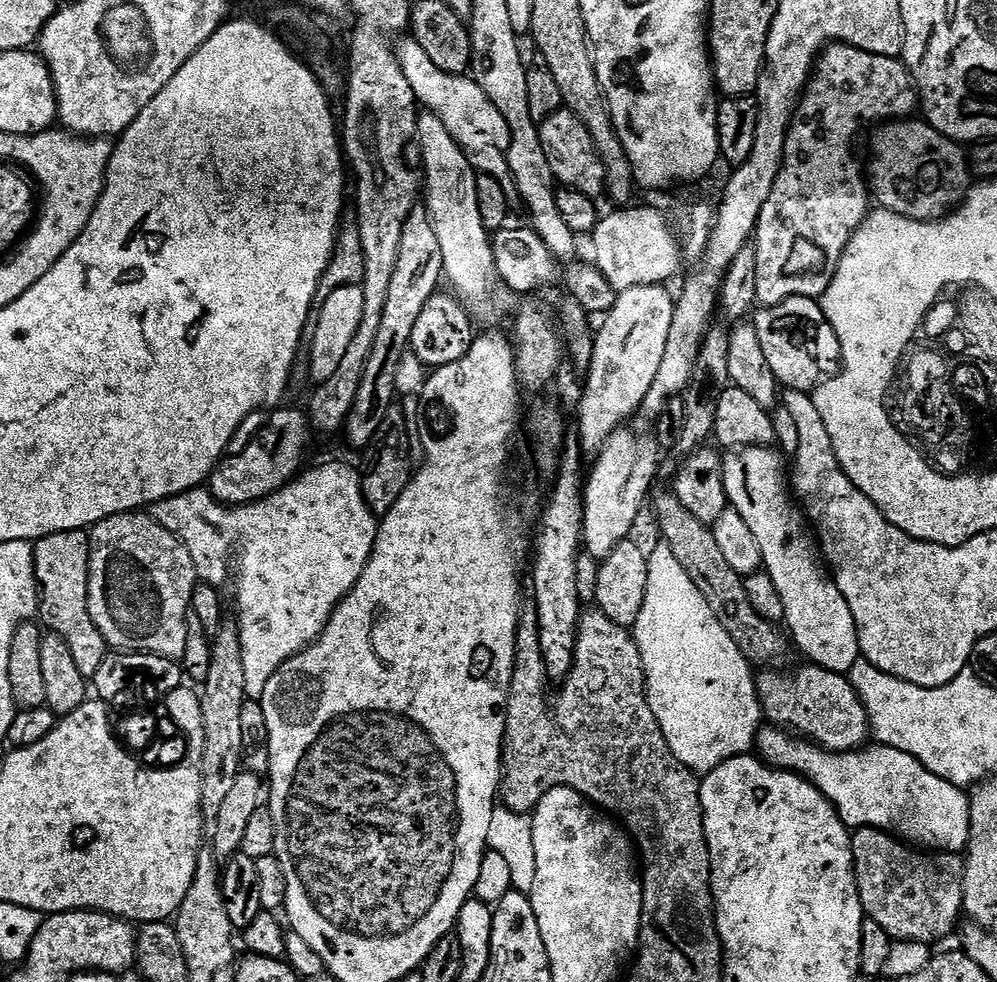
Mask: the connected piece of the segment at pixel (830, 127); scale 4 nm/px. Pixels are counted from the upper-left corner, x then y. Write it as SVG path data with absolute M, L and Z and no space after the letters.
M833 42L820 53L814 71L804 89L798 107L792 117L792 123L788 125L788 137L784 143L784 164L780 167L778 178L770 190L770 198L766 206L762 206L760 217L756 223L754 243L756 245L756 257L758 258L758 290L756 291L757 301L761 305L780 304L786 298L795 296L811 296L819 298L824 295L826 289L836 273L836 267L840 265L842 254L850 242L850 238L860 229L860 223L867 218L870 211L870 184L866 179L866 172L860 169L860 160L856 157L856 135L863 130L867 124L875 125L877 122L891 122L901 118L908 118L918 108L918 89L912 79L912 74L903 62L903 59L894 56L879 56L870 54L867 48L855 48L849 44Z

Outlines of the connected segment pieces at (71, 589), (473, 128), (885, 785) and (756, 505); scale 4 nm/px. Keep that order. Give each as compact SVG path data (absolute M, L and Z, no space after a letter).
M83 529L62 531L38 540L33 547L33 573L40 593L41 621L46 621L48 612L56 612L56 604L64 604L64 620L84 628L80 620L89 614L89 533Z
M405 38L401 44L399 41L395 45L395 49L398 62L406 74L406 82L410 82L410 90L414 90L417 101L423 107L425 104L427 111L444 123L446 130L459 142L460 149L468 155L468 161L477 173L494 177L509 198L515 197L516 186L505 156L509 143L507 122L490 98L467 75L455 76L438 70L438 66L426 58L426 50L422 50L416 40Z
M766 726L757 737L756 750L765 763L812 779L835 806L849 829L878 828L928 850L963 853L972 836L972 802L961 785L951 784L926 770L918 758L879 742L855 752L827 752L810 740Z
M749 446L725 455L724 485L728 502L745 519L761 546L763 563L766 565L770 578L774 578L774 586L778 586L778 594L782 594L782 602L786 606L784 624L790 633L791 643L795 647L797 644L808 655L807 659L816 667L848 674L851 673L856 661L861 659L854 614L850 614L850 606L846 602L846 598L838 590L835 579L830 575L829 569L818 551L818 544L810 531L809 521L806 519L805 513L798 507L797 501L790 491L790 480L786 475L786 464L784 468L783 458L785 459L772 446Z

